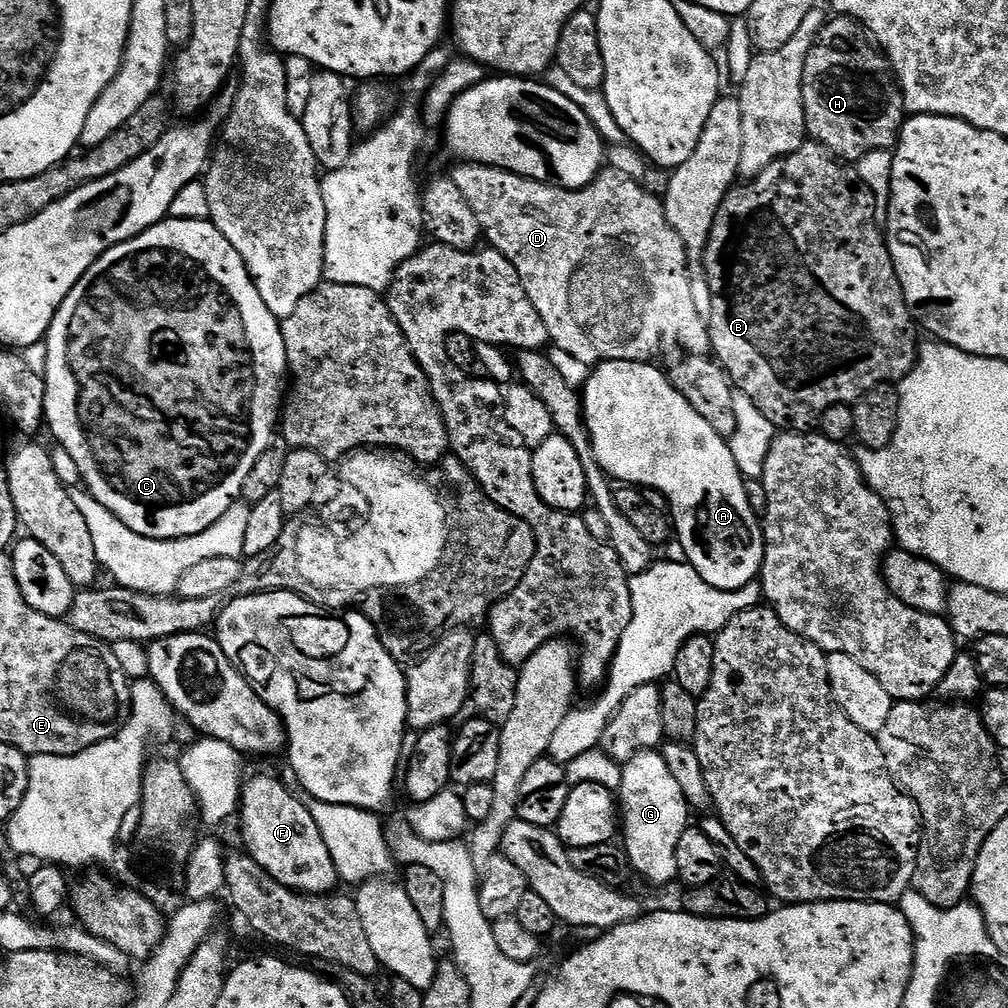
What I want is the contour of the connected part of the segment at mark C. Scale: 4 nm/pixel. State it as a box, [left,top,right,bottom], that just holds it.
[43,218,289,540]

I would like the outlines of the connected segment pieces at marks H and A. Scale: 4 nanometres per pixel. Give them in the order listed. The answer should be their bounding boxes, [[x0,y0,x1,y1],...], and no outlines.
[[802,17,906,162],[582,360,764,591]]

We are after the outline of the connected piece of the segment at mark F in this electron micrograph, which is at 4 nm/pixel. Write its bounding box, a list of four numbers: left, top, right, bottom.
[239,775,337,896]

